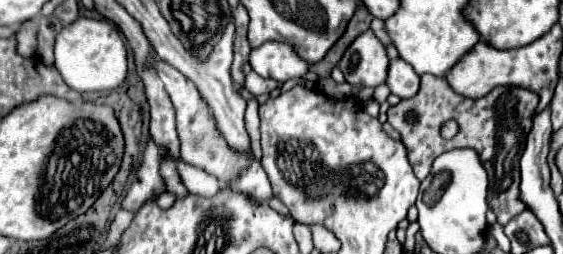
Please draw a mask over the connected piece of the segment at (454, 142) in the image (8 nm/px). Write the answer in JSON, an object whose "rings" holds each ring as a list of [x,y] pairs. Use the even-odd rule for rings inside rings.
{"rings":[[[425,74],[425,76],[421,76],[419,92],[413,98],[401,100],[397,106],[391,106],[387,114],[389,114],[389,124],[401,134],[401,142],[405,142],[405,148],[409,150],[409,160],[411,160],[411,166],[413,166],[415,176],[419,180],[425,180],[425,176],[431,170],[433,160],[441,152],[449,152],[455,148],[477,150],[479,160],[489,174],[489,208],[495,212],[497,222],[501,226],[505,226],[513,216],[517,216],[525,210],[525,204],[519,200],[519,158],[521,158],[521,152],[525,150],[525,140],[527,140],[529,130],[531,130],[531,122],[533,122],[531,118],[533,118],[537,104],[539,104],[539,96],[533,90],[525,90],[519,86],[497,86],[487,96],[483,96],[479,100],[471,100],[465,96],[457,96],[445,80],[431,76],[431,74]],[[407,114],[413,114],[415,122],[407,122]],[[447,120],[455,120],[459,124],[459,132],[451,140],[445,140],[441,136],[441,126]]]}

